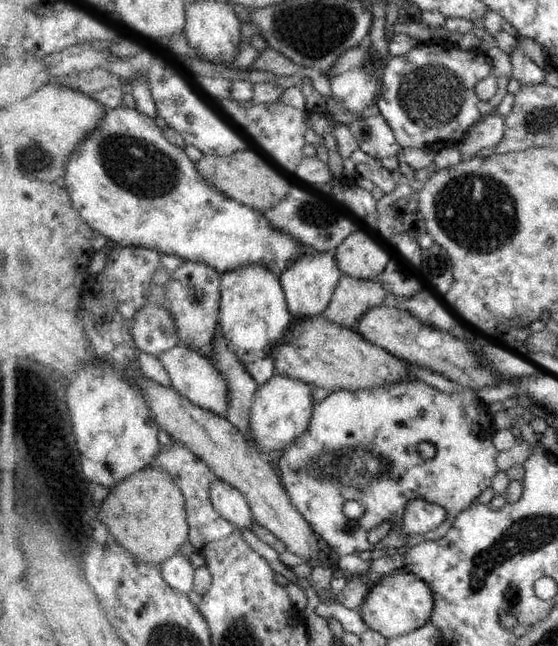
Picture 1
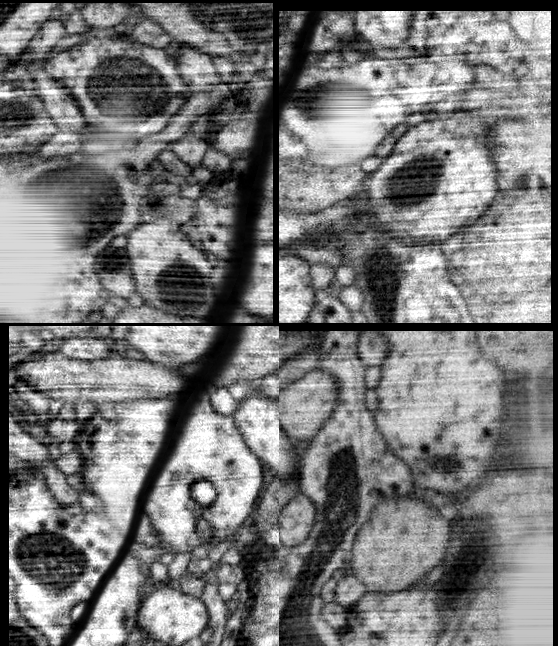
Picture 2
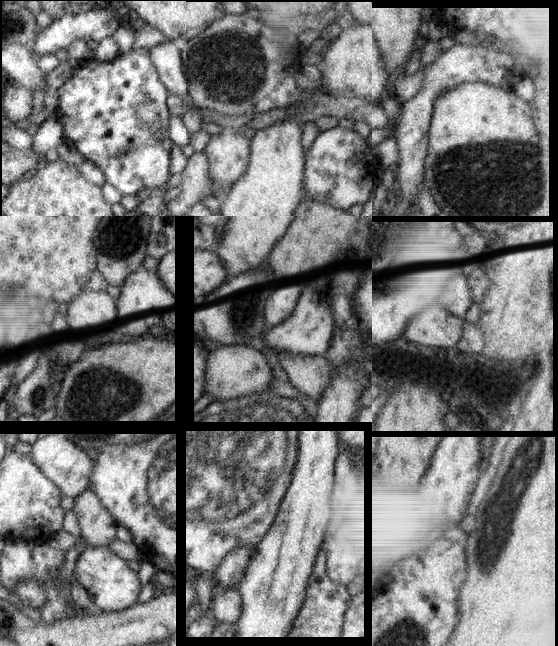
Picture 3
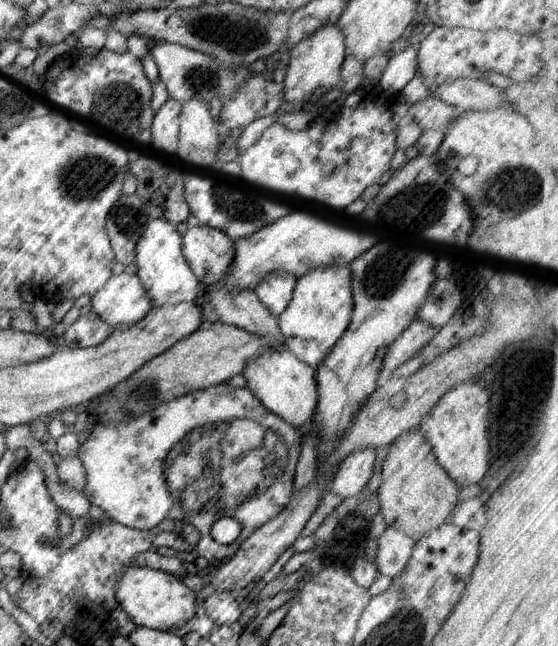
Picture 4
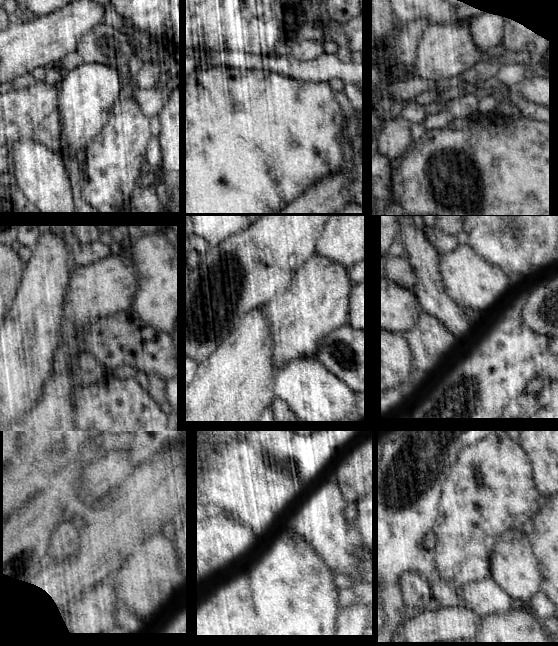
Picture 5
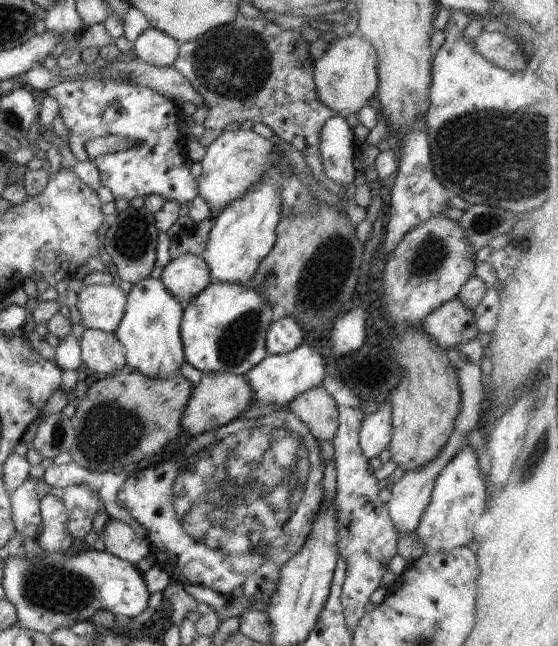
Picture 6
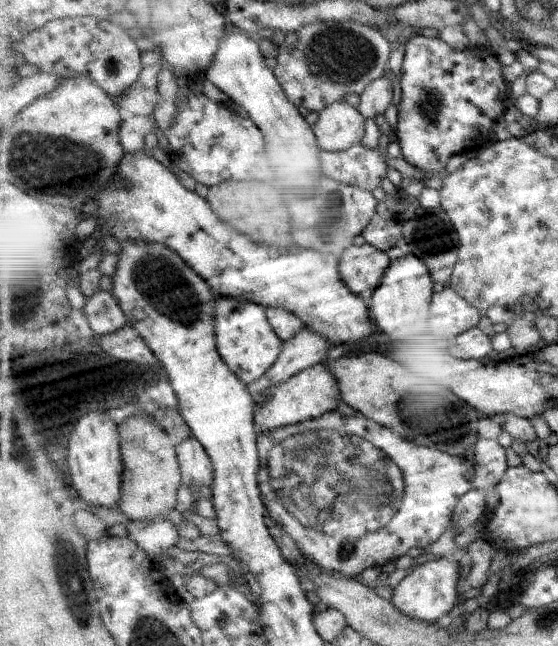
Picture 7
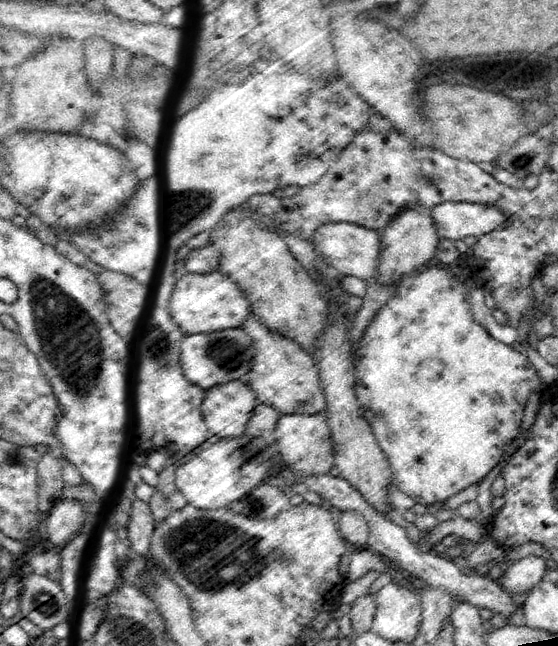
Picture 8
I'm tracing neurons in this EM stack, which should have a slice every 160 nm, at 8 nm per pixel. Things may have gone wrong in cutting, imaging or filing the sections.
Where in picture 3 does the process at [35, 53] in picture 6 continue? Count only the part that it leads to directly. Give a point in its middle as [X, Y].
[97, 26]

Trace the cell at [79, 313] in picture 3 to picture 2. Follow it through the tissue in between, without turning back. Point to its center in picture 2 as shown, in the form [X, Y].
[168, 337]

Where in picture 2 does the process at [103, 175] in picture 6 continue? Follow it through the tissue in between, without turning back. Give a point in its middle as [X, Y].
[124, 88]

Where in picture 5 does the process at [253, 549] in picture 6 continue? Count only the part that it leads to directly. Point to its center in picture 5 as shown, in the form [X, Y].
[233, 144]

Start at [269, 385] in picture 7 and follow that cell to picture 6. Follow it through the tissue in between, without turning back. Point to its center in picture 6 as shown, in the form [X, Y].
[315, 408]

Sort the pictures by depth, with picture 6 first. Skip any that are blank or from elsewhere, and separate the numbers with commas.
6, 3, 7, 4, 1, 2, 8, 5

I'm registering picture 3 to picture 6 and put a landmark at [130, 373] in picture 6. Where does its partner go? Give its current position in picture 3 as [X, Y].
[114, 346]

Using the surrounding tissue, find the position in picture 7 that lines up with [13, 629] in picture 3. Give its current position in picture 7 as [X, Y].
[532, 634]

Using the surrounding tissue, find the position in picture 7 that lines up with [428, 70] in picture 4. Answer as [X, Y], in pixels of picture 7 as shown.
[123, 55]

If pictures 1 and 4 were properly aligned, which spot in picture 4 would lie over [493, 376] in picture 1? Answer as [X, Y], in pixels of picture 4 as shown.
[74, 378]

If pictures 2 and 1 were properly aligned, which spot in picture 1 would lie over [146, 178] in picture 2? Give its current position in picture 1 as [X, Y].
[415, 181]

